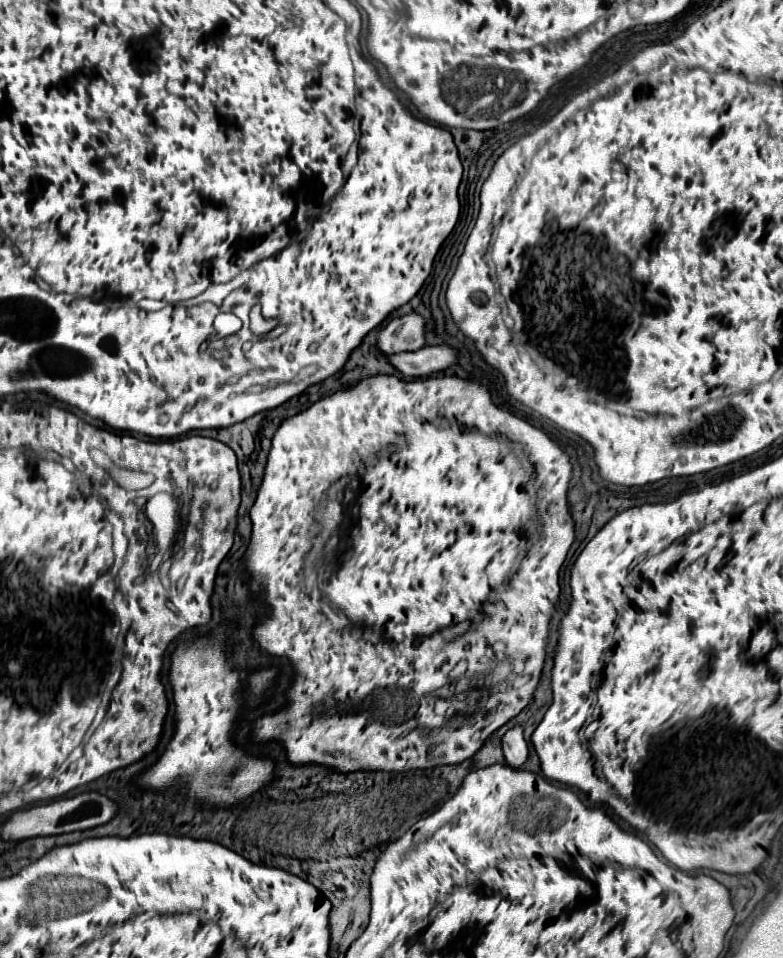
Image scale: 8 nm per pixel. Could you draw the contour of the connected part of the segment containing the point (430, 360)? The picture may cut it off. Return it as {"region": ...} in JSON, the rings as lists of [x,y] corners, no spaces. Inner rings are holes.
{"region":[[[440,345],[440,347],[422,347],[418,351],[404,351],[386,355],[388,363],[394,365],[406,377],[428,377],[436,371],[444,371],[456,363],[456,351]]]}

